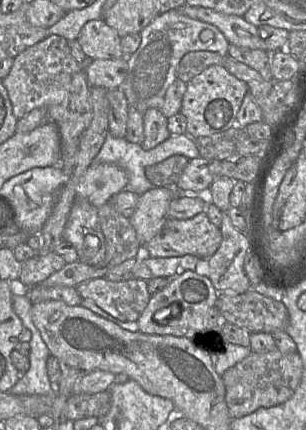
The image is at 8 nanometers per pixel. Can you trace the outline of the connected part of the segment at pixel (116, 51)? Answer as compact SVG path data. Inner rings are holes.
M103 18L88 21L81 29L77 40L89 60L124 58L121 37Z

